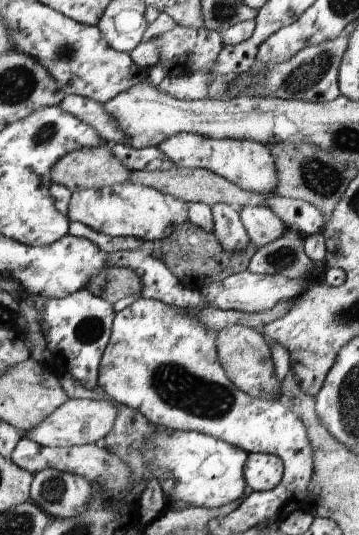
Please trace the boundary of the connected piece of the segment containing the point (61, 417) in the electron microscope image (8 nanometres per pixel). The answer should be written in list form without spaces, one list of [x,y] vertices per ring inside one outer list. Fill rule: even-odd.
[[[71,398],[61,407],[58,407],[49,418],[43,420],[37,427],[23,434],[23,437],[32,439],[44,446],[71,447],[83,444],[95,444],[114,429],[115,418],[118,417],[118,408],[111,399]]]

